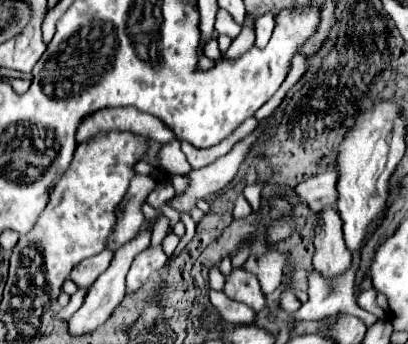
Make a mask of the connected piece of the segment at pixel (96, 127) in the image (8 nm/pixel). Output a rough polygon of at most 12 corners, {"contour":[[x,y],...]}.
{"contour":[[135,107],[83,117],[77,141],[101,131],[131,131],[159,143],[177,139],[159,117]]}

